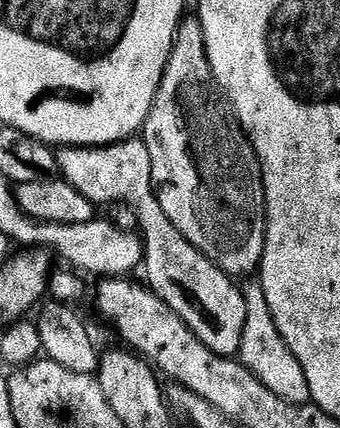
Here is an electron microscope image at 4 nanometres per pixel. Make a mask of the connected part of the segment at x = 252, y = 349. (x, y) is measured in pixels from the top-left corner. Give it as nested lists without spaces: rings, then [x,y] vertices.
[[[260,283],[244,285],[243,291],[247,302],[247,326],[243,330],[243,342],[239,353],[241,363],[247,365],[269,390],[279,394],[284,400],[289,400],[293,404],[308,403],[310,387],[307,385],[306,375],[303,374],[303,368],[297,357],[279,334]]]

